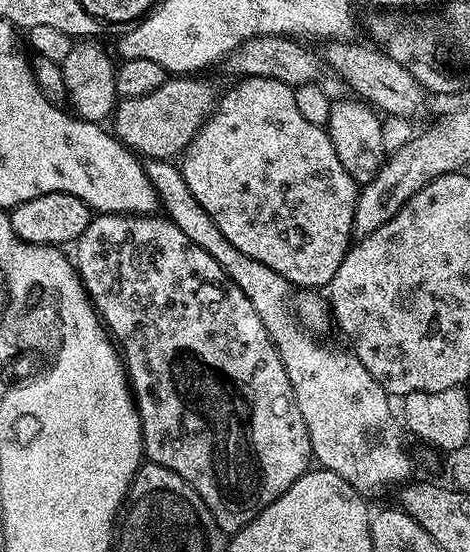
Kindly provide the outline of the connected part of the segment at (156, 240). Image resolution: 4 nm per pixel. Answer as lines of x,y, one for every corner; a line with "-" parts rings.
97,214
90,217
83,236
79,236
75,243
75,265
81,276
81,283
89,294
89,301
93,303
97,314
109,332
110,338
117,343
121,352
121,360
125,363
125,373
129,376
129,388
133,392
133,401
137,404
137,415
141,421
141,448
148,461
159,464
187,480
191,488
207,504
211,516
224,530
226,535
232,536
242,530
263,508
267,508
283,492
295,484
295,480
302,478
310,469
314,461
311,440
307,436
307,428
303,424
303,416
297,407
295,392
291,380
285,371
283,360
269,338
267,328
263,328
263,320
259,320
259,312
251,308
251,300
239,292
239,288
215,264
215,256
207,256
195,240
190,240
174,222
164,216
142,216
140,214

